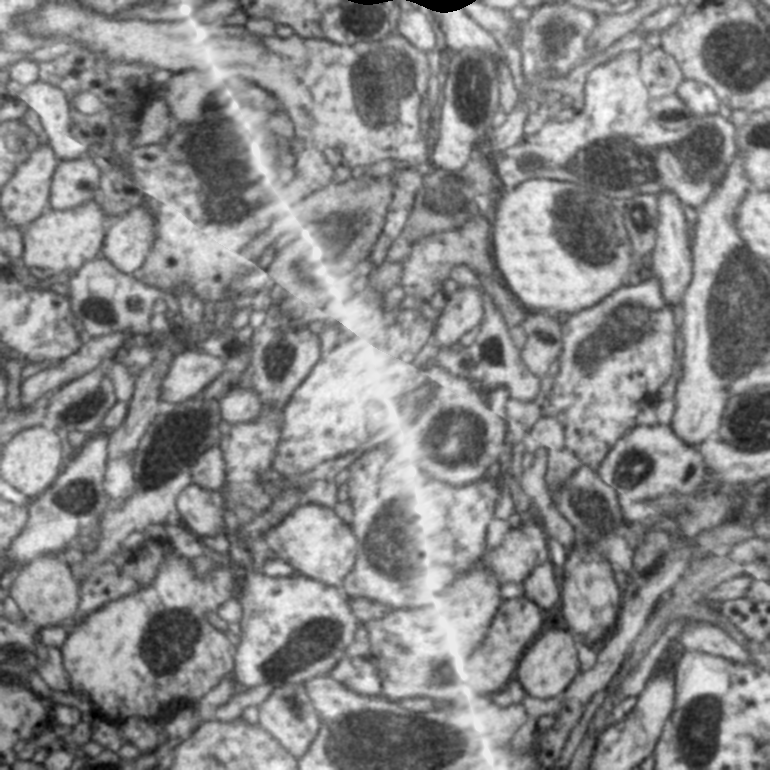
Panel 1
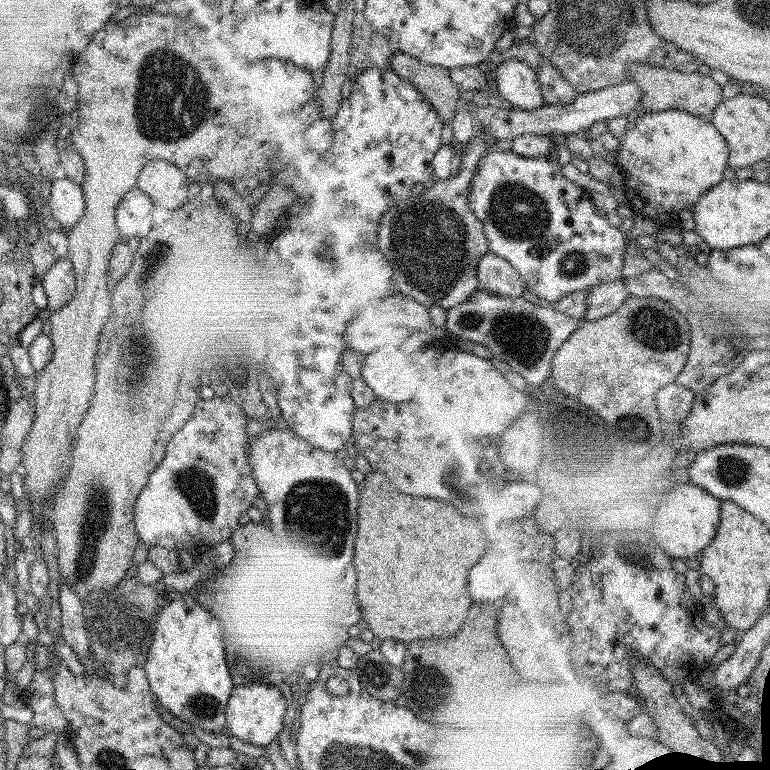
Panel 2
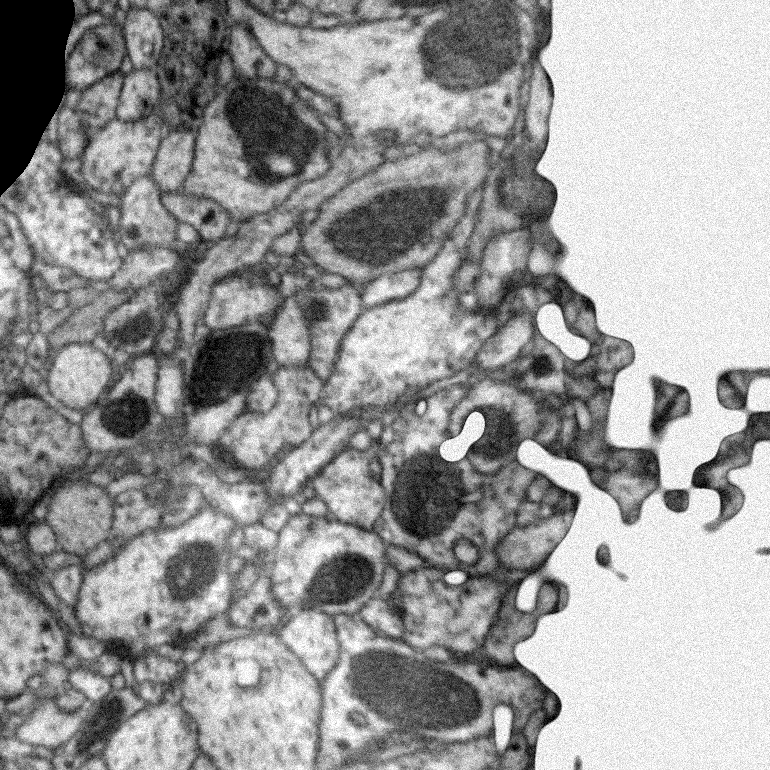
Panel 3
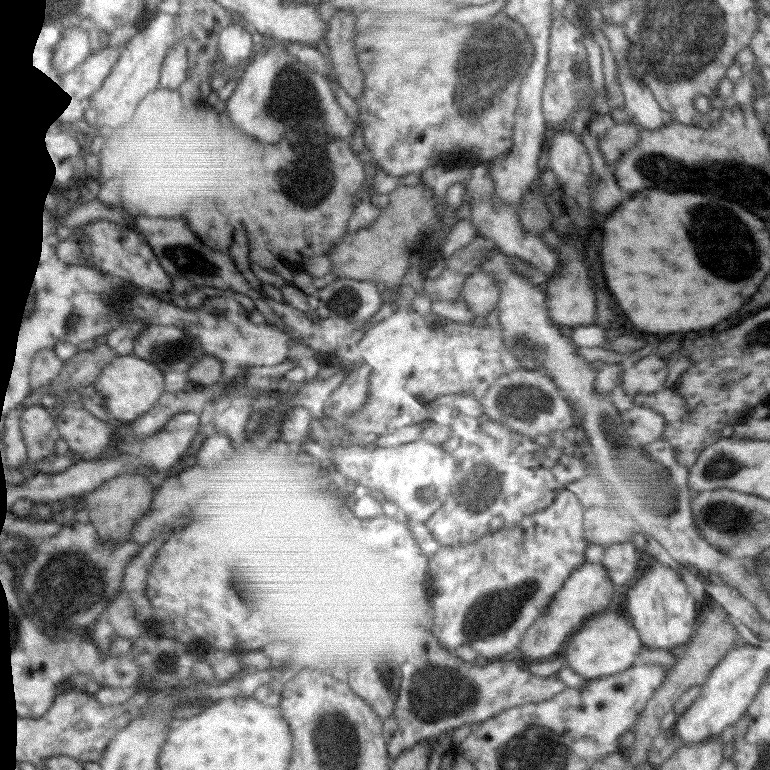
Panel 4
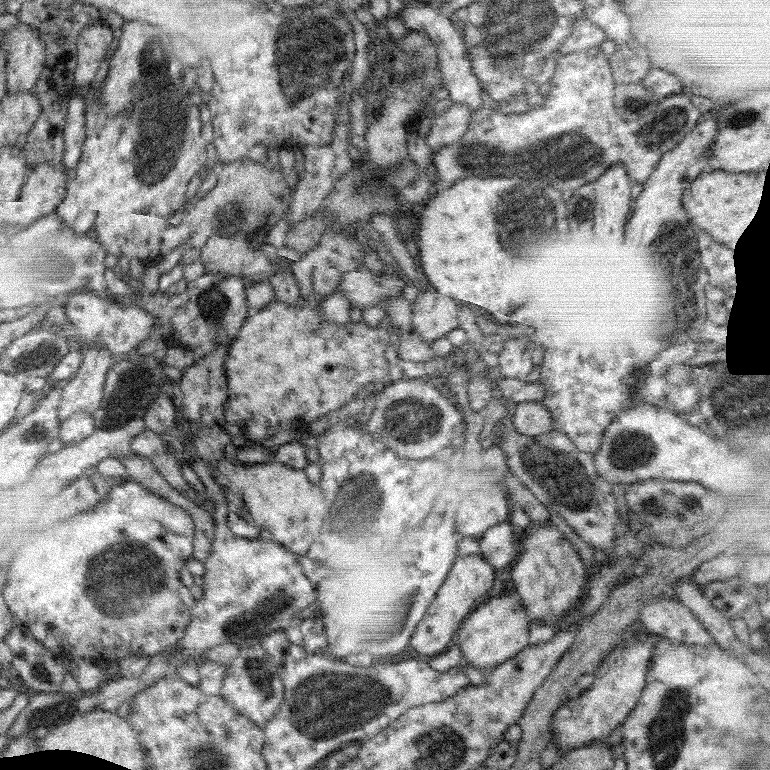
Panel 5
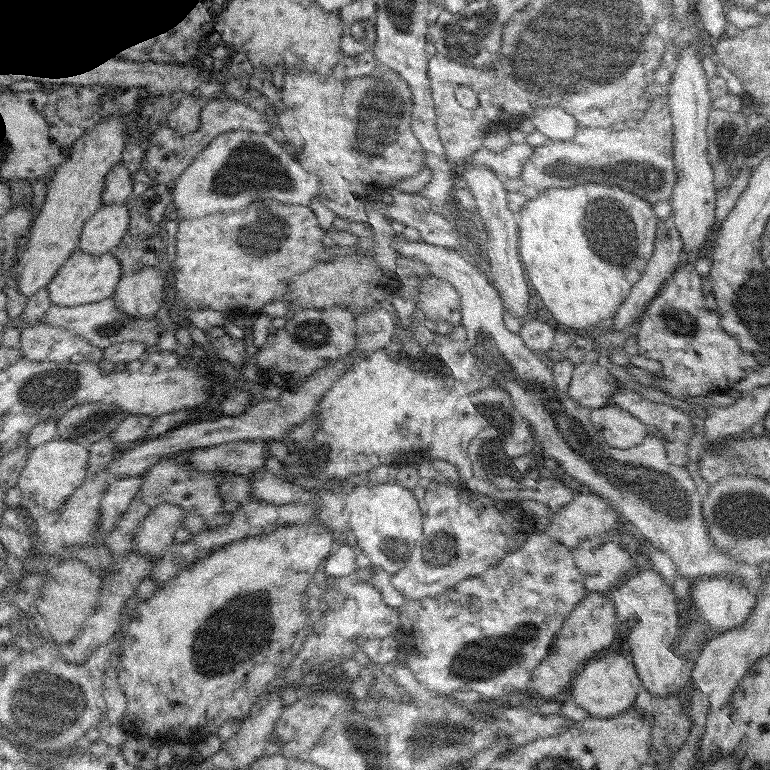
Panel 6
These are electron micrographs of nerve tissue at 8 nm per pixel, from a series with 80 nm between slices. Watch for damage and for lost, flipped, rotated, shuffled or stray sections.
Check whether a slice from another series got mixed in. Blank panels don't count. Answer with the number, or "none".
2

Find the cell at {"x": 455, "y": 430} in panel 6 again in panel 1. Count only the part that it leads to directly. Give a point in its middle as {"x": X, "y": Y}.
{"x": 360, "y": 388}

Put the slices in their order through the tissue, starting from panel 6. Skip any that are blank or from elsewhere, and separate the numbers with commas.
6, 4, 5, 1, 3

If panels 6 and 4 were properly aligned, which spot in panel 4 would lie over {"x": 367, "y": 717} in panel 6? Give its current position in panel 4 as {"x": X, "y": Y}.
{"x": 392, "y": 661}

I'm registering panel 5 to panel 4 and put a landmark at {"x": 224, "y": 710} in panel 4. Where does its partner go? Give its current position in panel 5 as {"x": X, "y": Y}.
{"x": 89, "y": 720}

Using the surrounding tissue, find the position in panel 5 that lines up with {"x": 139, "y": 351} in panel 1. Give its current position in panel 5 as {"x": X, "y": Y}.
{"x": 92, "y": 304}

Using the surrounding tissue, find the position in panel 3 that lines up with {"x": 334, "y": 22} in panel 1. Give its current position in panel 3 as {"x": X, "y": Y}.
{"x": 395, "y": 0}

